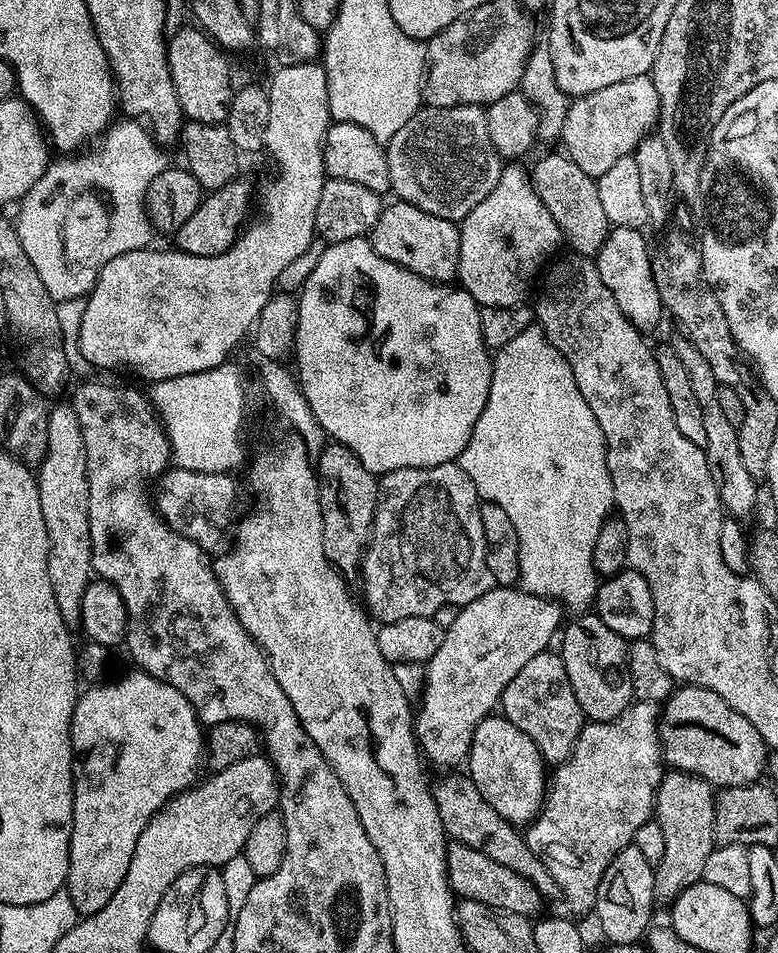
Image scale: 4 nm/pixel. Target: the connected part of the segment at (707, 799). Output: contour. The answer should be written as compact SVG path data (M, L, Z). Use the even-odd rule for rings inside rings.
M665 771L656 791L654 818L660 824L662 842L664 843L662 858L654 865L654 898L657 905L668 906L678 898L678 894L682 894L682 890L703 880L702 870L706 867L706 858L710 858L713 848L717 847L716 792L713 785L700 776L695 776L693 772Z

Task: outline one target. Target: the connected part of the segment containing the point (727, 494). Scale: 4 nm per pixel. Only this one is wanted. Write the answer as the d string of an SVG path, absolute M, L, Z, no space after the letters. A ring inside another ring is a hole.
M683 338L671 341L672 349L682 358L686 370L690 373L690 386L698 398L698 406L702 406L702 419L705 420L706 442L704 453L706 462L710 466L710 478L714 478L714 486L720 495L720 503L729 517L741 522L747 521L747 516L756 508L756 488L758 481L752 477L750 470L746 470L742 462L742 453L738 450L738 434L734 422L728 421L726 414L722 411L722 405L718 402L718 390L720 383L716 380L714 370L710 370L710 362L698 354L698 350L689 340Z

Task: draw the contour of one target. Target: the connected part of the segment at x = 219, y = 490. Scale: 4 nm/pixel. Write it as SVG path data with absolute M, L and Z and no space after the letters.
M169 467L155 481L154 507L170 527L199 544L203 552L223 554L230 547L230 537L238 520L236 503L240 500L240 488L234 477L227 472L199 472Z

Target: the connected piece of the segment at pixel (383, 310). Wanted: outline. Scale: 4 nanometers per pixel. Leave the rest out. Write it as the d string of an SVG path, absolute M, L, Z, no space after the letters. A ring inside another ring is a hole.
M359 236L346 242L328 244L318 266L311 271L304 287L298 292L298 330L294 349L294 361L296 360L294 372L298 377L300 393L306 398L325 437L331 438L337 444L345 444L358 458L358 462L366 466L366 470L377 474L403 468L433 468L439 464L459 461L462 450L470 442L470 434L474 434L474 426L486 406L492 381L493 357L482 338L480 309L476 299L463 288L437 284L435 280L422 278L382 258L382 254L374 250L371 239Z

